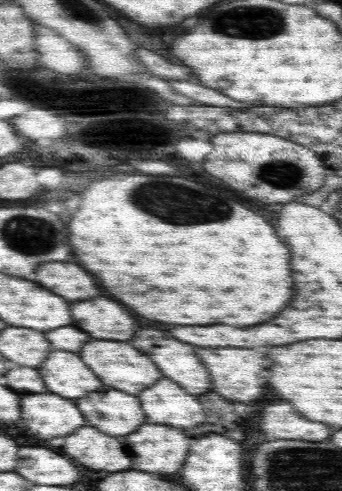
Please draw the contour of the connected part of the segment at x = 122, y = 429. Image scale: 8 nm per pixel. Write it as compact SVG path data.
M102 386L98 392L86 394L84 398L76 400L76 406L80 408L88 424L110 436L130 434L144 424L140 400L120 390Z

